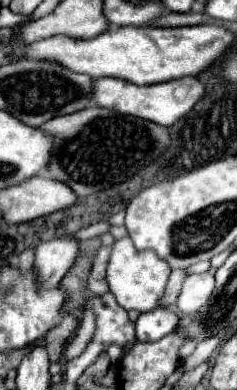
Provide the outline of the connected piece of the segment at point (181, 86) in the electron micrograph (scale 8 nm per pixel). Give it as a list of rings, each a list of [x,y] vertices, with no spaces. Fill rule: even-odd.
[[[99,78],[93,80],[91,100],[95,106],[119,110],[121,114],[131,114],[135,118],[147,118],[149,122],[159,122],[161,126],[171,126],[193,108],[193,104],[203,96],[203,90],[205,88],[197,78],[177,78],[175,82],[159,82],[151,86],[137,86],[119,78]]]

